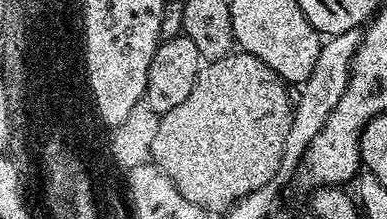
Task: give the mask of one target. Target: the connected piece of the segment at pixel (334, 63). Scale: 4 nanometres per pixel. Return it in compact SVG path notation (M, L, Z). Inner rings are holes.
M359 29L338 33L335 37L327 37L323 41L321 51L317 55L317 64L313 66L313 75L303 82L301 86L301 103L293 108L289 135L285 138L285 151L279 164L279 173L294 174L299 168L299 162L303 160L303 155L309 143L313 143L313 135L321 131L325 119L337 107L341 95L345 95L345 87L351 78L351 61L355 57L355 52L359 46L361 36Z

